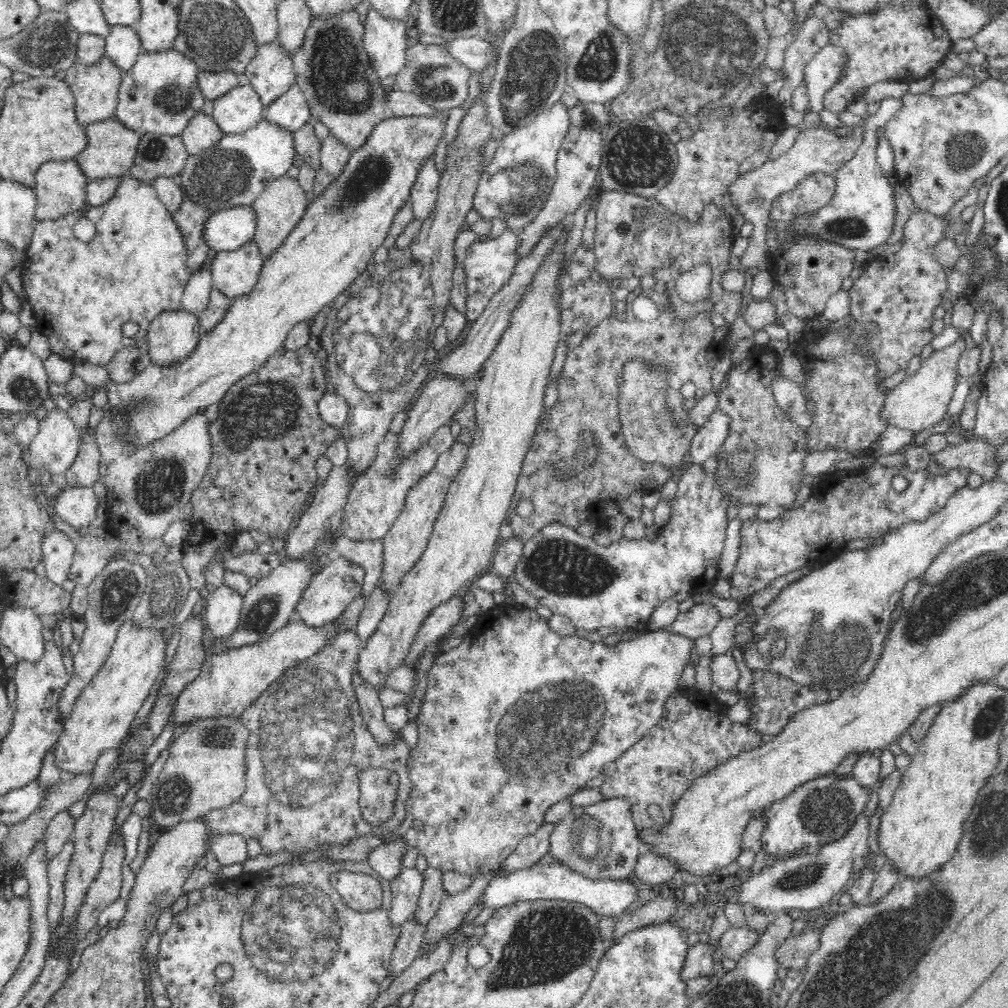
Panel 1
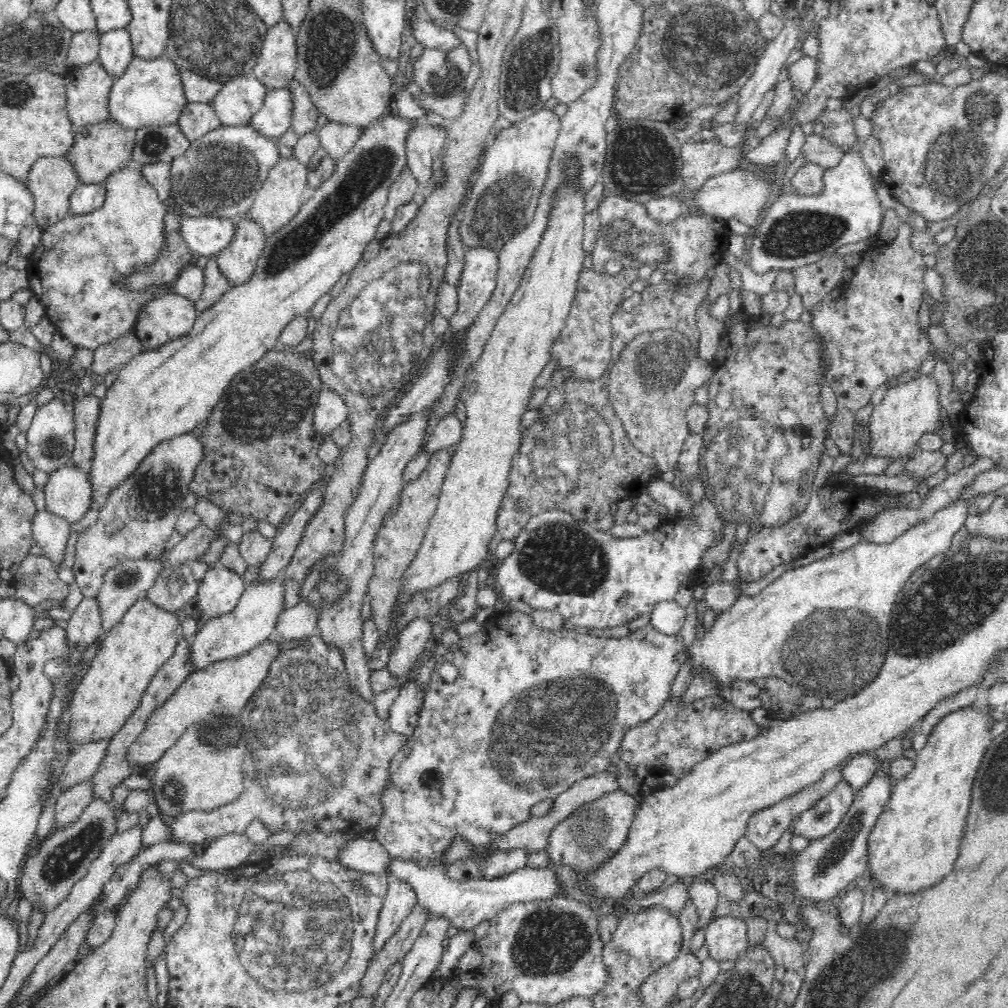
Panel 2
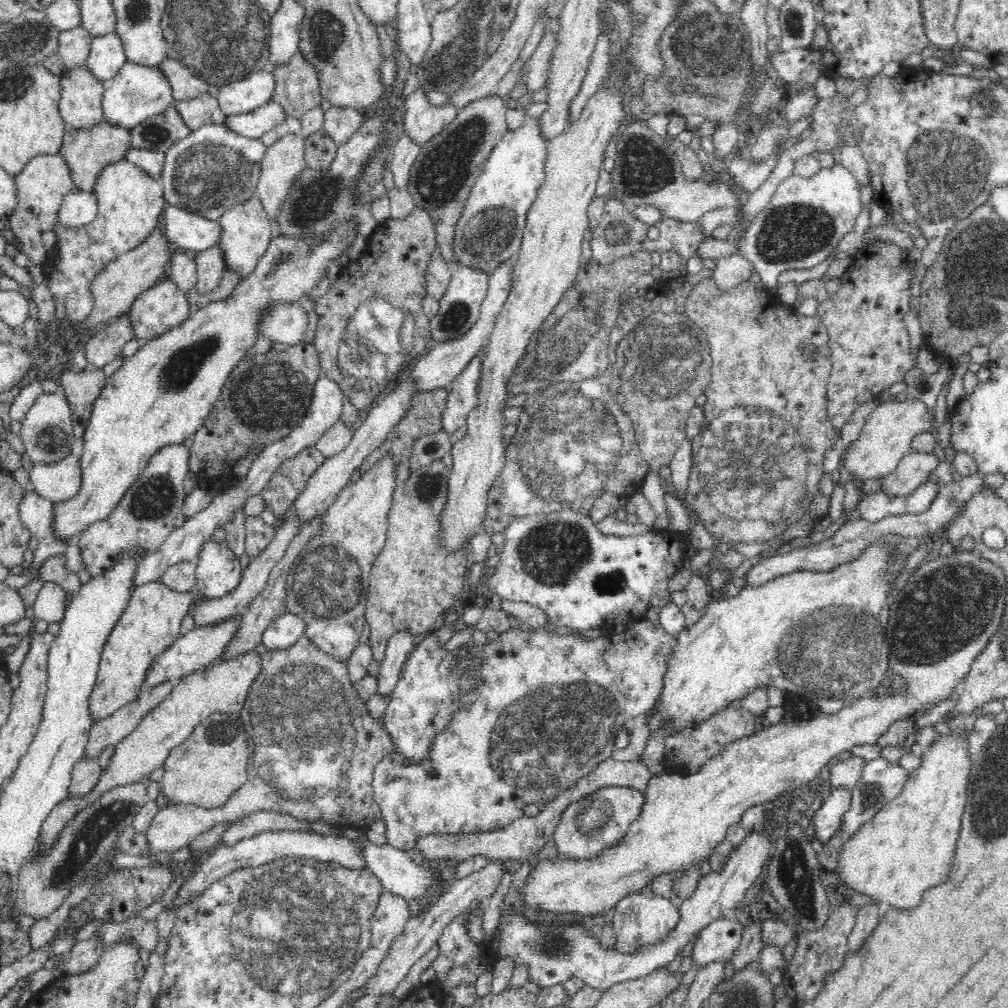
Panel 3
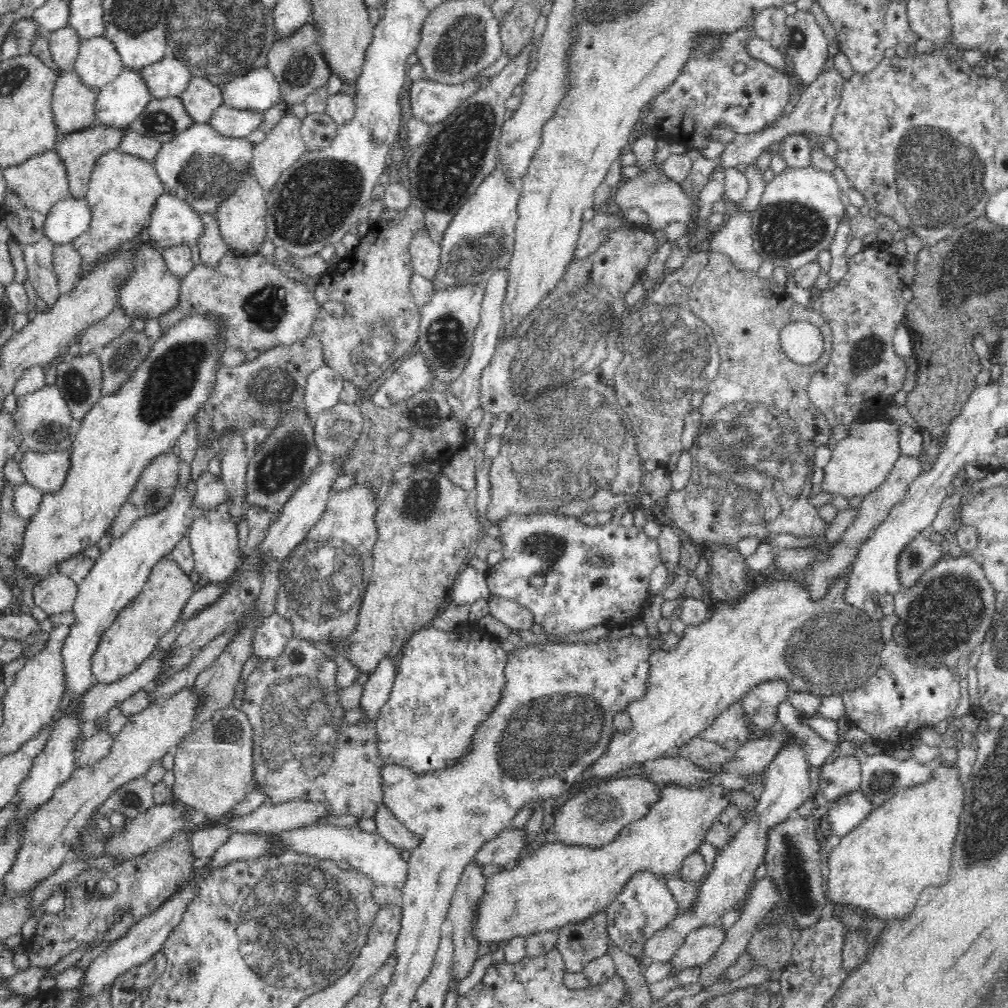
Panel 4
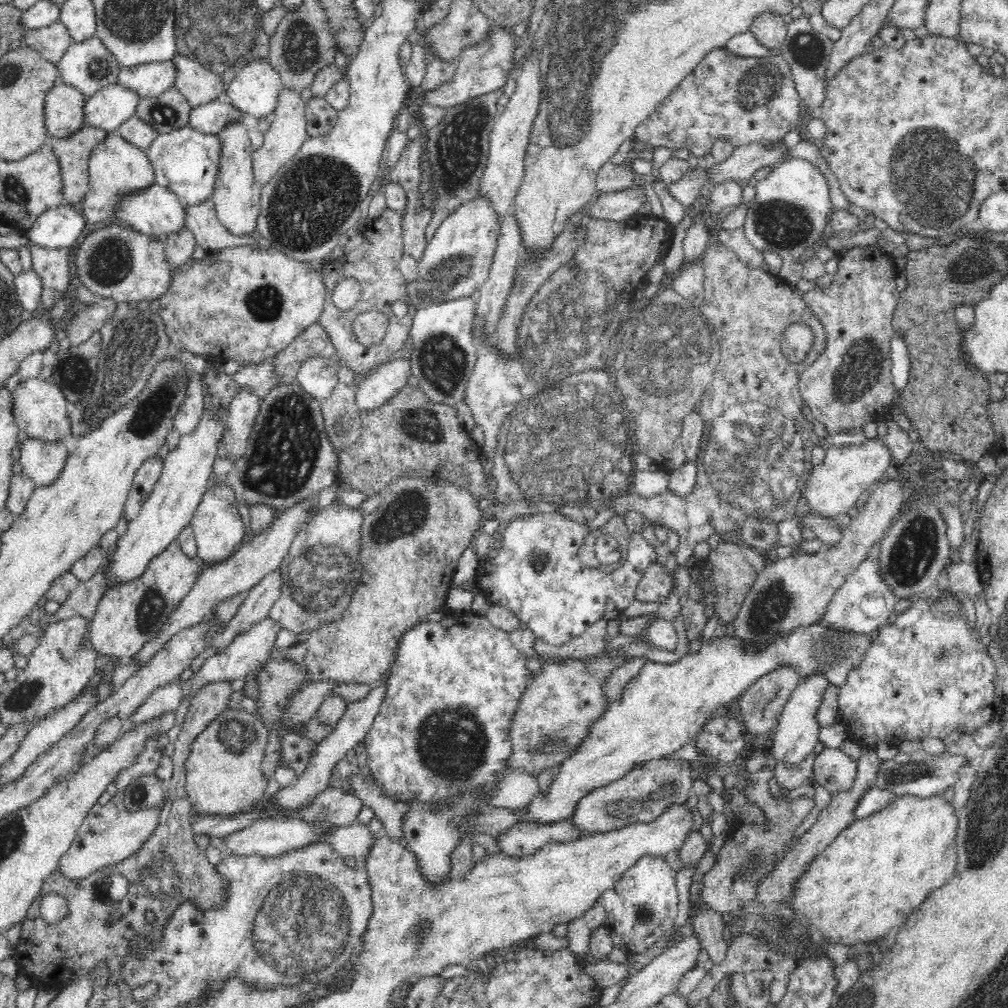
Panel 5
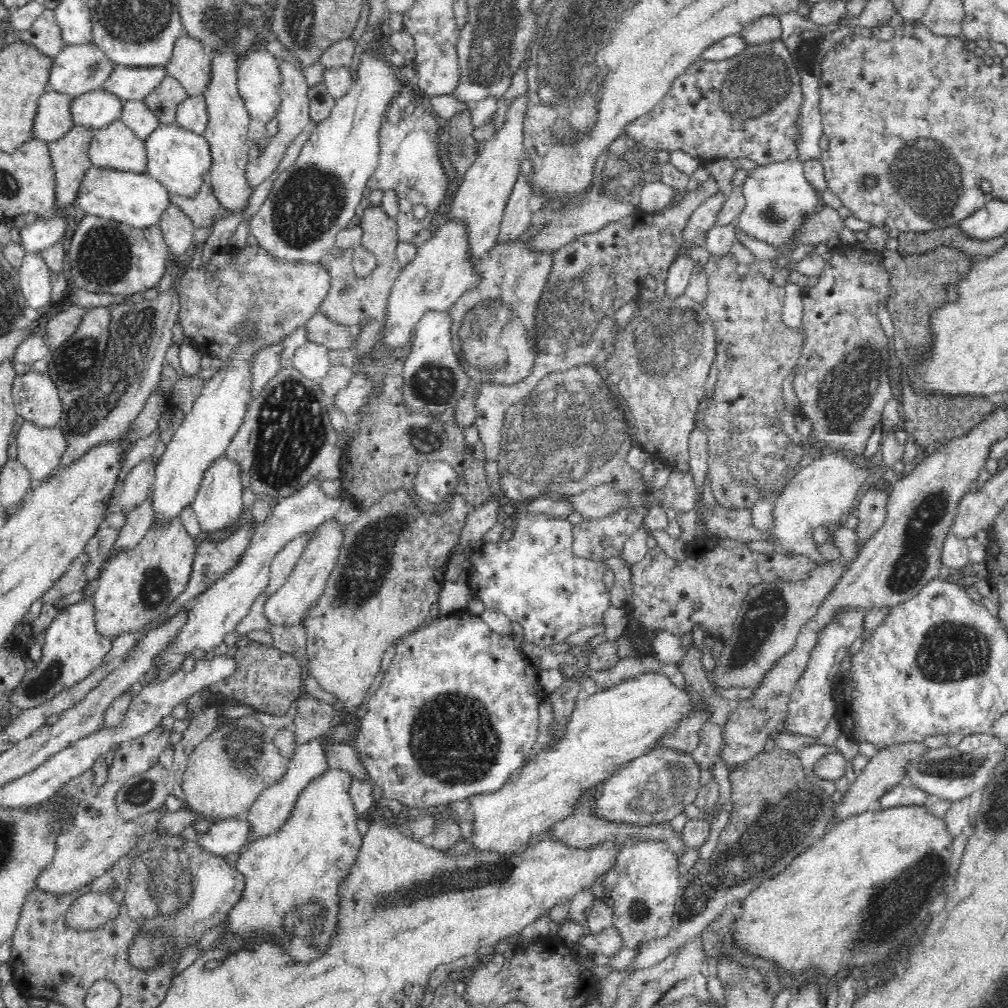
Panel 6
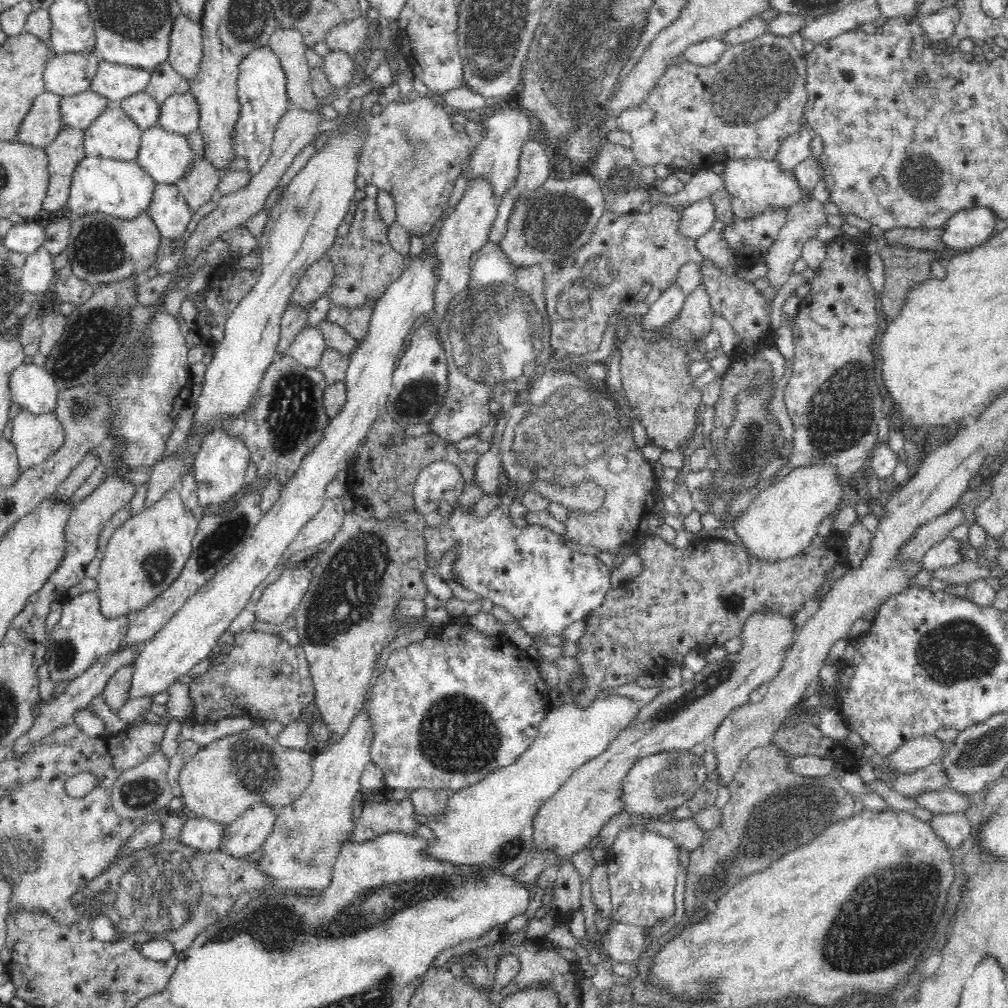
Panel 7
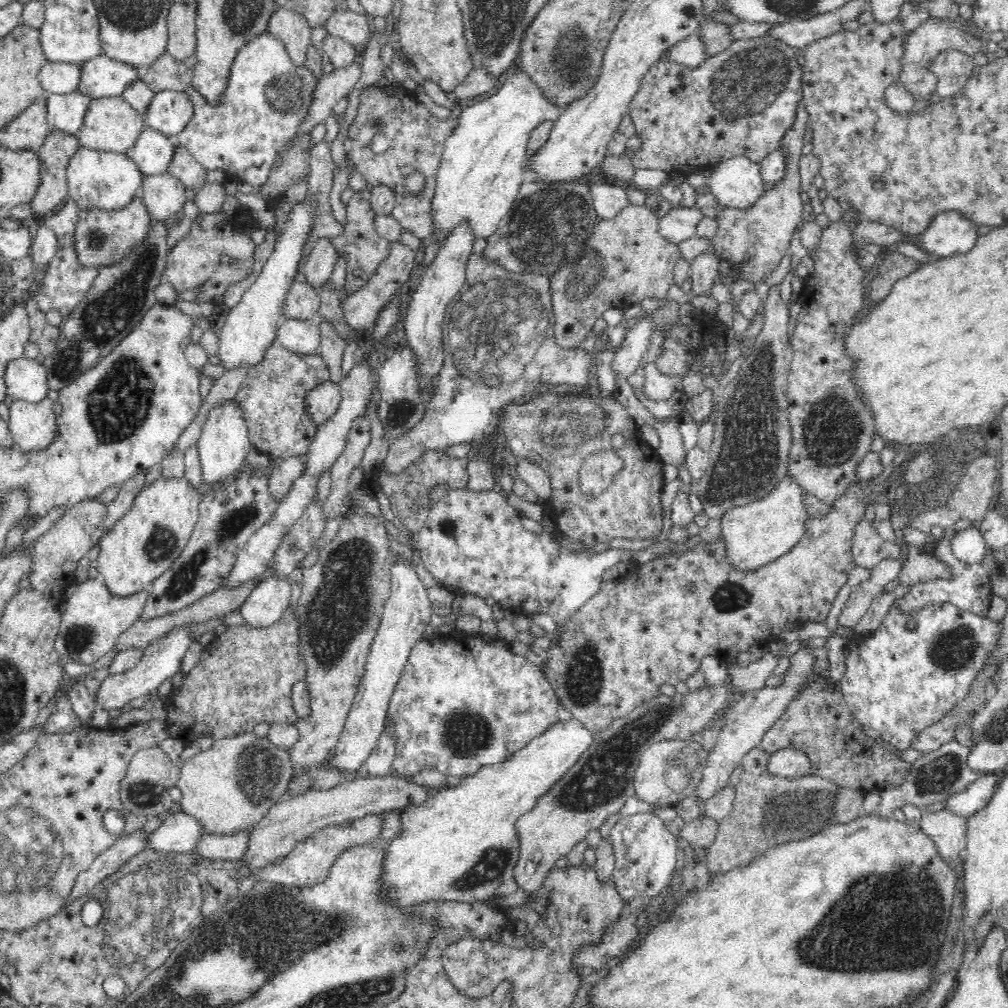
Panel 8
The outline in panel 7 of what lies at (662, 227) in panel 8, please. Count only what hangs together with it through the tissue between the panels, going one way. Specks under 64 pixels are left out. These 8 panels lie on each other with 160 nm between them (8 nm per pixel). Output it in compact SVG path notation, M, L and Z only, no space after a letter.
M711 199L701 200L682 210L678 218L678 232L686 238L695 238L706 234L717 219L715 206Z

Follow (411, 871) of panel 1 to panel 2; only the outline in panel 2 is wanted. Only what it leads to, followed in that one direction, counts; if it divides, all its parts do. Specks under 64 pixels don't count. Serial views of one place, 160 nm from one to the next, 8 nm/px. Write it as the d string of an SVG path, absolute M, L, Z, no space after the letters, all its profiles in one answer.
M391 880L390 881L387 894L384 897L384 902L383 902L383 905L382 905L382 909L380 910L380 914L379 914L379 917L378 917L378 920L377 920L377 923L376 923L376 926L375 926L375 933L374 933L374 936L373 936L373 939L372 939L372 952L373 952L374 957L370 957L367 960L368 962L371 963L375 959L376 954L378 954L378 952L380 952L380 950L382 950L382 948L384 948L384 944L386 944L386 942L388 942L389 939L391 939L394 936L394 934L397 933L398 927L405 921L405 918L408 918L410 916L410 914L412 914L412 910L414 910L414 906L416 906L416 903L417 903L416 902L416 897L414 896L414 893L408 888L408 885L405 882L400 882L400 881L396 881L396 880Z

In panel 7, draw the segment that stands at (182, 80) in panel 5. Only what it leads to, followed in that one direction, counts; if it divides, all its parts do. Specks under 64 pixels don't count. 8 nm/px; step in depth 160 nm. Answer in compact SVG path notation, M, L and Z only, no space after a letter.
M180 11L173 20L169 34L167 60L182 77L191 81L198 74L201 58L201 24Z

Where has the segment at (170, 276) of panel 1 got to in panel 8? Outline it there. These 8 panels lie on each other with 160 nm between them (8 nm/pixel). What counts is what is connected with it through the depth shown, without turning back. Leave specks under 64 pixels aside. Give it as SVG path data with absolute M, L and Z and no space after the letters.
M122 95L108 96L90 99L90 106L87 107L80 130L74 136L78 138L80 146L98 151L126 154L145 128L147 127L143 121L143 114L134 110Z

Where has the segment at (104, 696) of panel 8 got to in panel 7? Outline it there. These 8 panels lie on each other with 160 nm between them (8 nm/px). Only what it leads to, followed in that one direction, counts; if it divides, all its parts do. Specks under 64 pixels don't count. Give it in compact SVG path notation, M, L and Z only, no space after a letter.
M433 256L426 258L407 259L406 267L402 274L393 281L381 298L374 305L369 322L368 332L358 341L358 345L349 355L349 365L346 369L345 385L346 400L342 408L333 417L329 418L320 440L313 449L302 458L297 471L283 486L280 498L274 506L263 513L263 516L254 527L252 534L245 540L241 550L226 567L216 574L194 597L191 597L181 610L154 636L144 642L140 648L134 665L135 671L130 679L130 688L127 690L129 701L133 699L152 698L157 694L169 690L169 687L178 678L186 676L194 666L206 658L216 645L220 636L226 632L230 624L251 601L256 588L282 563L283 555L288 551L290 544L300 532L300 529L312 518L324 504L326 486L337 474L347 472L352 465L359 448L360 441L364 439L371 426L383 416L384 404L387 401L393 377L394 362L402 350L404 339L408 336L410 328L422 314L428 314L433 307L433 286L435 283L435 270Z

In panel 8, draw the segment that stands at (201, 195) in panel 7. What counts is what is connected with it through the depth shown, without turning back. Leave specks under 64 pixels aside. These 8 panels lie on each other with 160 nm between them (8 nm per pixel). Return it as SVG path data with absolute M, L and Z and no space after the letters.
M175 142L174 155L168 163L168 171L172 176L180 179L190 190L198 190L206 182L206 170L194 155Z

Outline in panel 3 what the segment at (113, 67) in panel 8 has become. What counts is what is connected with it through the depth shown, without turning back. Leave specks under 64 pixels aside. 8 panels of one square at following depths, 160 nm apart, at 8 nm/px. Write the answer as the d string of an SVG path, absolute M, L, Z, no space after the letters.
M167 57L156 68L160 69L162 77L168 81L174 102L196 98L202 92L208 92L209 84L193 75L184 63Z

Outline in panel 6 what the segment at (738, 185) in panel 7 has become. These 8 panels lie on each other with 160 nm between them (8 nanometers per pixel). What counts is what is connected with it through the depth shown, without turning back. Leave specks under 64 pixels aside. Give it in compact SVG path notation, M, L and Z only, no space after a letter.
M793 157L785 161L758 165L746 176L742 184L746 200L736 224L746 235L778 247L794 232L808 214L816 212L822 204L819 193L810 186L803 172L803 163Z

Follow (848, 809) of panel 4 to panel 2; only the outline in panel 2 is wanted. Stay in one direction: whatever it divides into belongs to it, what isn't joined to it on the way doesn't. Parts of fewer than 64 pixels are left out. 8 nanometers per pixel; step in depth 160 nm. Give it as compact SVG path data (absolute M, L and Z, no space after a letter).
M840 781L834 790L820 798L810 810L792 820L793 834L800 834L810 840L825 837L838 826L854 797L855 790L847 782Z

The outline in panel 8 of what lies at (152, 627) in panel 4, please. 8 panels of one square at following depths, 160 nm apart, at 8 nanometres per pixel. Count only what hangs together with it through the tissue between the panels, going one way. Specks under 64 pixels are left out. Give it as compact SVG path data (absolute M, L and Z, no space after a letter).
M160 475L148 486L143 486L134 497L130 508L122 515L110 530L106 530L97 540L100 554L96 569L102 575L109 590L116 595L136 594L150 588L156 578L160 578L178 559L186 543L190 540L193 528L199 517L199 506L203 499L202 489L190 485L186 477L164 477Z

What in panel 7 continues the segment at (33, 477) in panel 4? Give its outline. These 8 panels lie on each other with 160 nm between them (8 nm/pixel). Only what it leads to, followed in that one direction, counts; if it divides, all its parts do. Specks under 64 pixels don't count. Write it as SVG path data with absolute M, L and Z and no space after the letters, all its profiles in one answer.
M24 407L12 420L12 439L20 471L31 469L56 452L65 441L55 411L34 414Z

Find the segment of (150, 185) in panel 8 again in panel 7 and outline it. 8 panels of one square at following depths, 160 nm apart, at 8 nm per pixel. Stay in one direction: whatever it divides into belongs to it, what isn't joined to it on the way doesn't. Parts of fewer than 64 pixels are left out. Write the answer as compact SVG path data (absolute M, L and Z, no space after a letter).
M155 183L147 213L162 237L182 238L191 222L192 211L176 184Z

